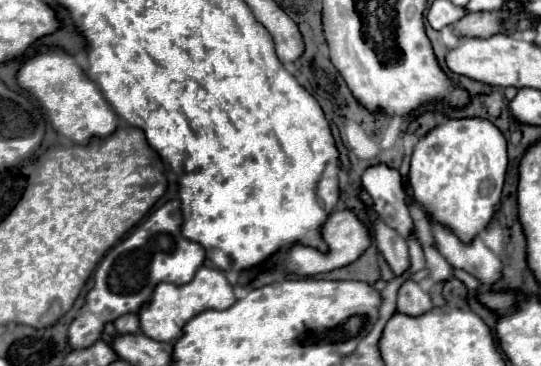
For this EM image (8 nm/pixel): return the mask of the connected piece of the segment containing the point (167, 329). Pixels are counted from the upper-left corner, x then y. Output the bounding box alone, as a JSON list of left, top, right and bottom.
[138,266,236,342]

